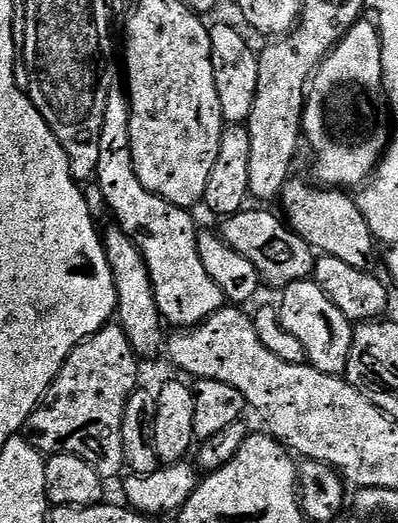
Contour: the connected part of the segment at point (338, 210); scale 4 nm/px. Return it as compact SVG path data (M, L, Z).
M288 182L283 188L282 214L292 231L295 231L310 247L323 255L332 255L353 269L368 270L375 259L377 240L372 235L358 202L350 199L343 189L328 189L323 185L310 187L307 183Z

